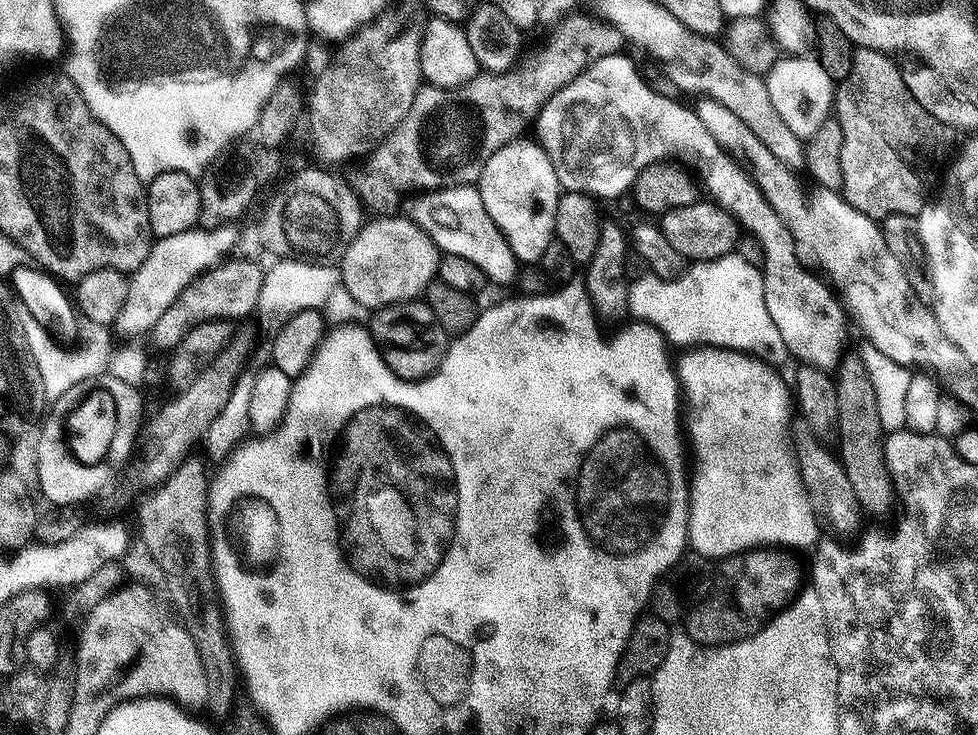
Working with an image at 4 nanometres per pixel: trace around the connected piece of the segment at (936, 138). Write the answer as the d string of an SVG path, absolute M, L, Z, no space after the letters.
M856 48L851 53L848 72L844 75L844 79L839 81L834 88L834 118L838 122L838 126L842 126L842 195L850 206L854 206L854 210L866 214L877 222L882 222L888 216L911 216L915 218L924 209L925 204L929 203L930 200L928 191L931 190L932 183L936 180L936 175L938 175L937 180L941 175L942 165L949 159L948 147L952 144L953 136L953 133L945 124L938 122L938 118L930 118L930 114L926 114L926 110L922 110L922 106L918 106L918 102L914 102L914 94L910 94L910 90L906 90L906 82L904 81L901 65L896 65L892 60L895 59L891 55L878 50Z

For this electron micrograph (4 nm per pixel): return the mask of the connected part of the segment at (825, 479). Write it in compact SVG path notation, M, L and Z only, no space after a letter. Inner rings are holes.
M800 426L797 432L795 429L794 455L796 465L800 467L800 477L804 483L812 512L827 531L829 528L830 531L837 532L837 534L832 533L837 537L852 535L855 537L861 531L862 509L854 494L854 486L850 486L850 478L846 478L846 470L840 465L839 459L833 453L831 456L820 444L823 444L821 437L815 436L806 426Z

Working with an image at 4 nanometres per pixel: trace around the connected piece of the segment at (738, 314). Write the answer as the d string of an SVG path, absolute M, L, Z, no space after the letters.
M729 254L713 260L698 260L689 263L678 278L663 280L651 274L643 274L628 285L628 311L641 324L658 329L669 345L711 346L713 348L735 348L737 352L746 352L757 356L768 348L768 340L776 336L778 326L766 310L764 293L764 273L747 260L747 255Z

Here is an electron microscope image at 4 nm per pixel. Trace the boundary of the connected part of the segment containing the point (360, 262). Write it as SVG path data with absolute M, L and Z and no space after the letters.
M380 214L372 218L376 220L369 219L338 261L342 288L348 291L354 303L367 310L423 297L440 271L442 253L436 243L416 225L415 220L407 215L392 215L396 214Z

